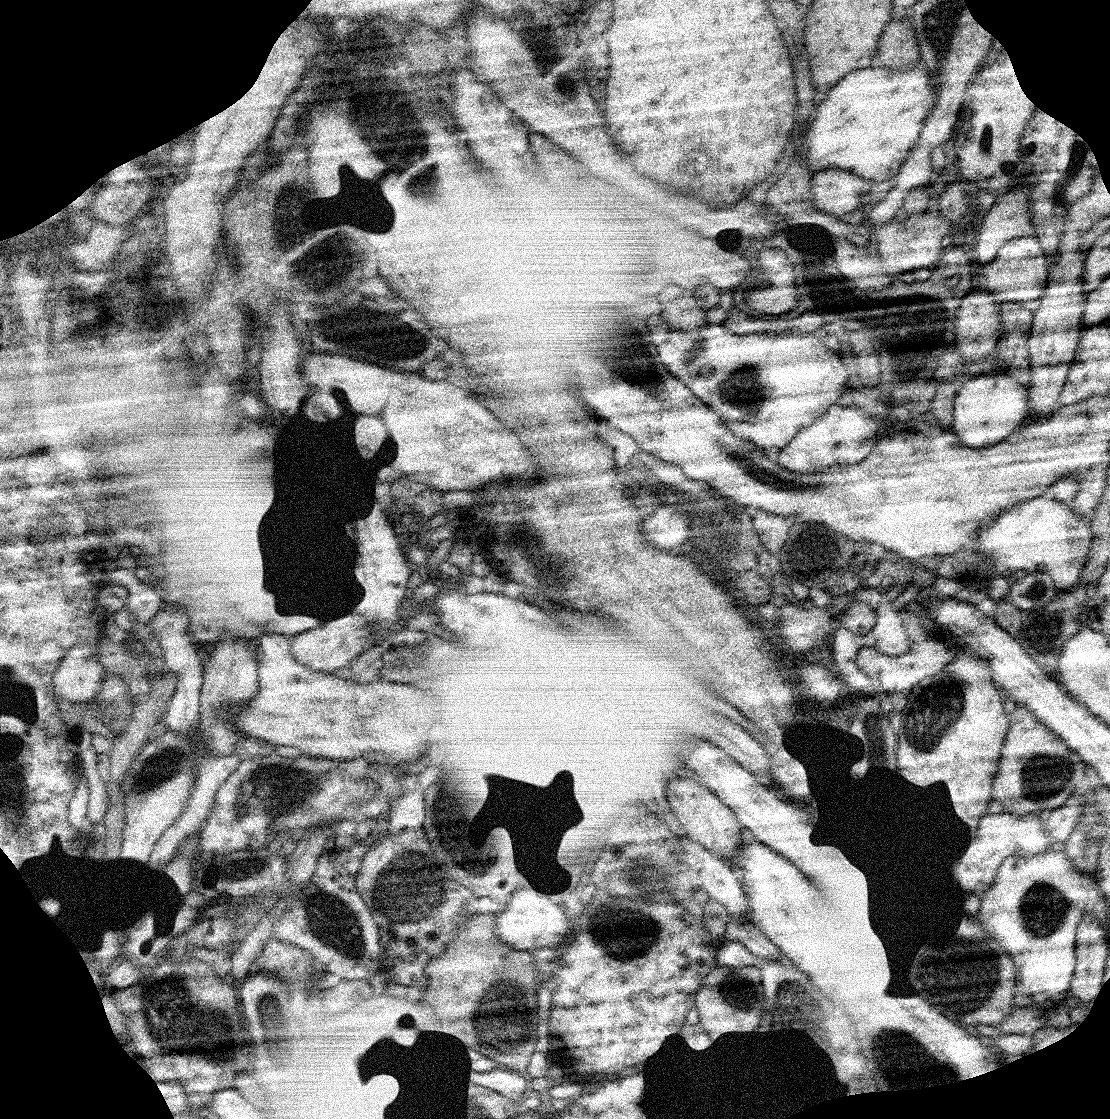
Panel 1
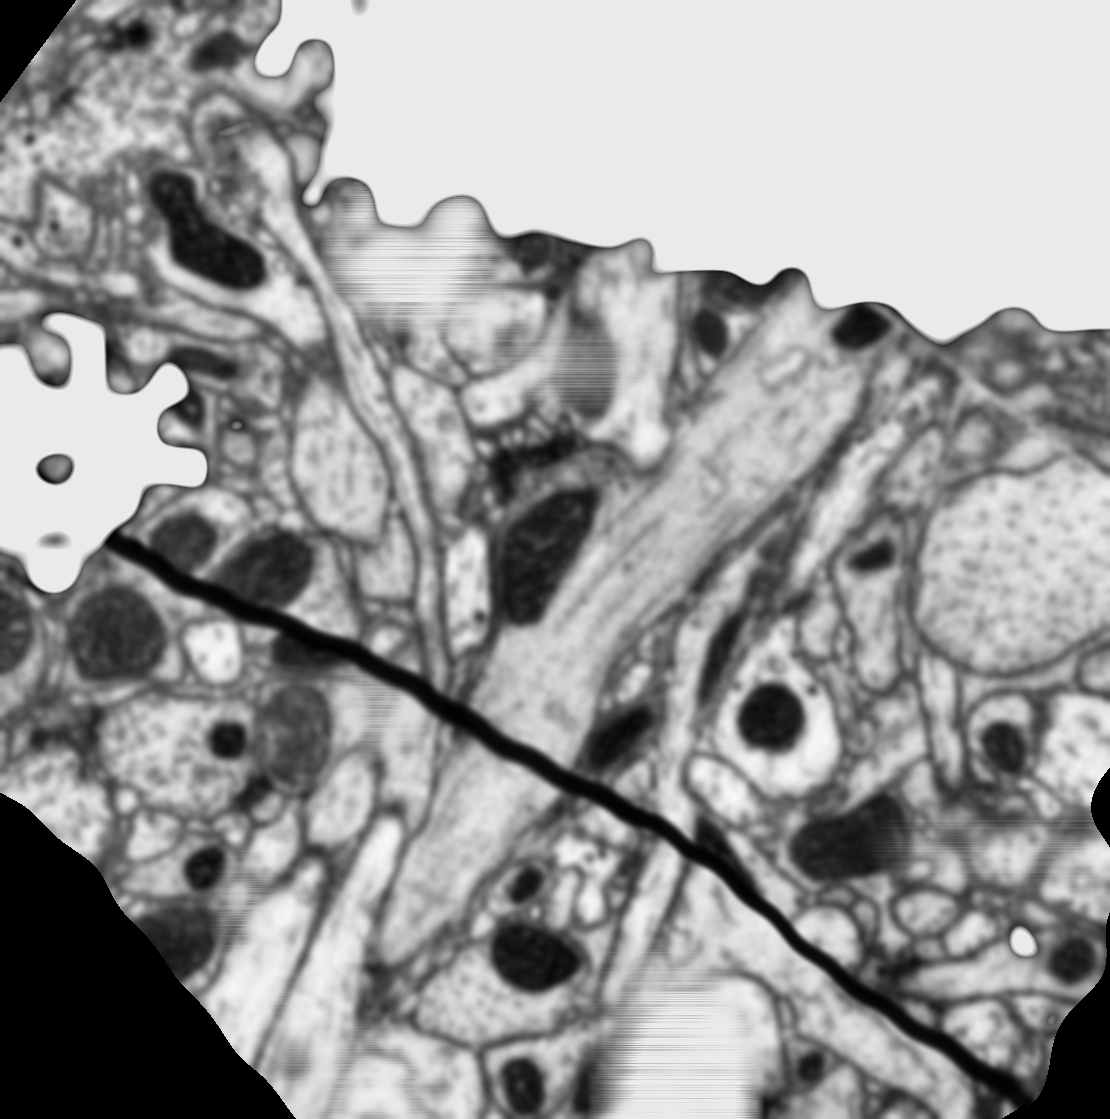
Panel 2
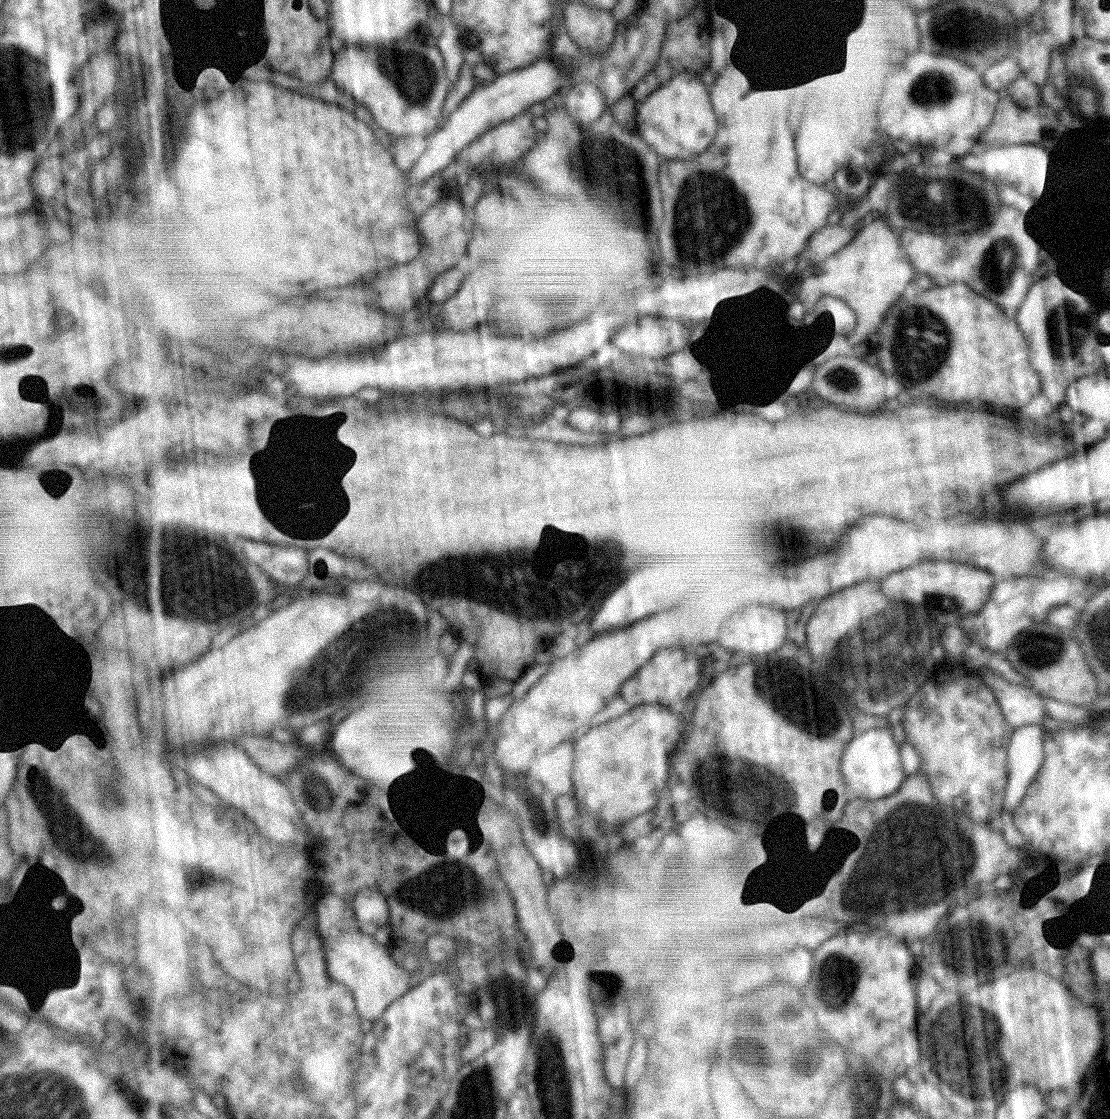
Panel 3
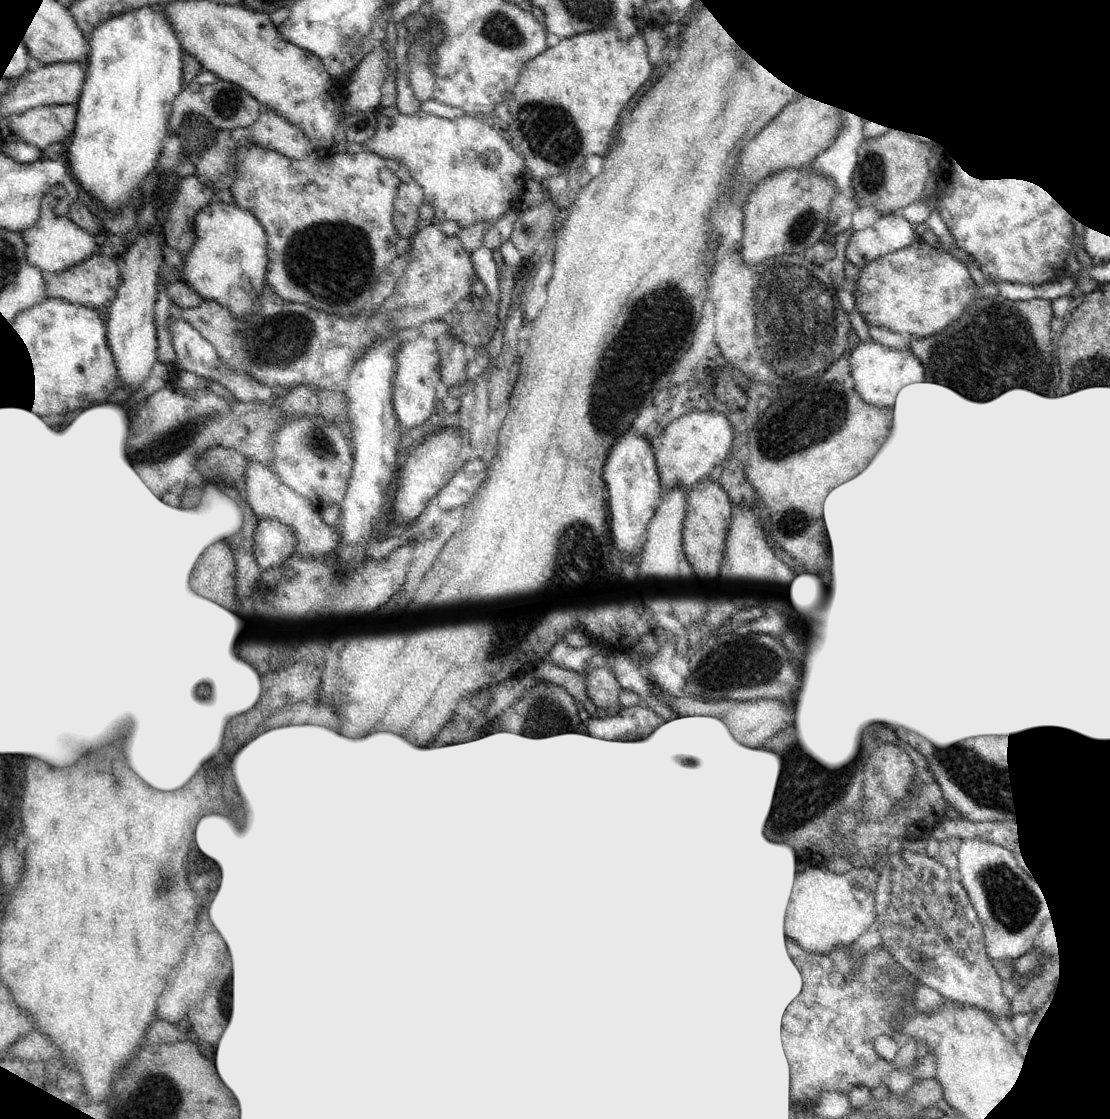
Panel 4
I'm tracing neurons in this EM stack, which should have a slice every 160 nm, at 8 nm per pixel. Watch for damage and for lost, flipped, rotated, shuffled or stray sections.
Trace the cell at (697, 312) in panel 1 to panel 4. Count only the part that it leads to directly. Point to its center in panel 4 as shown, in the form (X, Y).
(268, 493)

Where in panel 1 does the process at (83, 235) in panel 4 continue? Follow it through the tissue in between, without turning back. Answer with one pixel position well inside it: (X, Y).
(1019, 273)

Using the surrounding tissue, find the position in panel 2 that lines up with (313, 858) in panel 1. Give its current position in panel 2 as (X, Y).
(188, 435)

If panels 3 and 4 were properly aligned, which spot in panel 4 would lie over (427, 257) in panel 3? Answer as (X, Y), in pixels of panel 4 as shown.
(230, 566)

